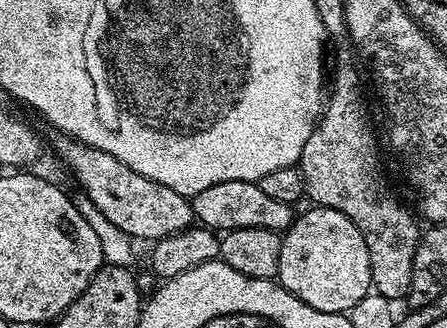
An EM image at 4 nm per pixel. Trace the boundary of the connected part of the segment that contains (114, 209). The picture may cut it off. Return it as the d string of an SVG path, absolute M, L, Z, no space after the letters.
M61 133L55 134L55 136L52 147L61 161L76 177L79 185L83 188L83 194L96 205L98 211L104 214L113 225L116 225L118 229L124 231L133 240L148 239L148 241L155 241L170 234L178 233L193 224L193 204L185 194L179 193L175 186L156 183L155 180L147 179L144 175L140 175L138 171L134 171L129 162L116 159L114 155L100 151L99 148L85 145L74 137Z

